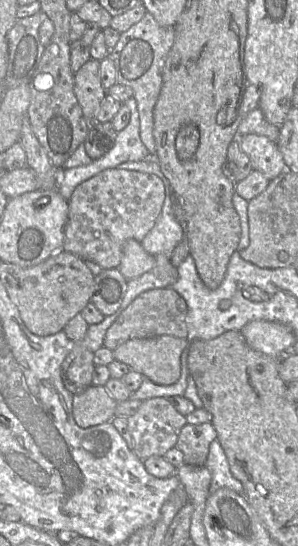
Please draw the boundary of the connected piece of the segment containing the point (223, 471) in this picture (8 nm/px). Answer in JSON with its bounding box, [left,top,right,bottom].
[205,439,244,495]

